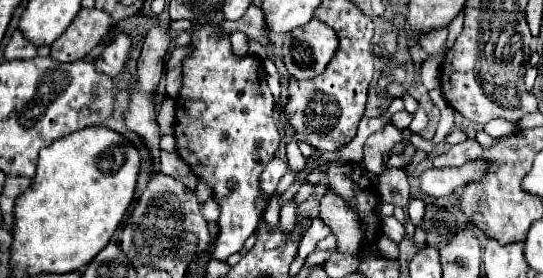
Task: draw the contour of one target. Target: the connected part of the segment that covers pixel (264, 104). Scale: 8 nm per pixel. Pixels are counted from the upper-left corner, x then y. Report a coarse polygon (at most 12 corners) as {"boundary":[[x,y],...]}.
{"boundary":[[216,23],[182,59],[174,135],[212,185],[212,257],[262,219],[280,143],[262,61]]}

